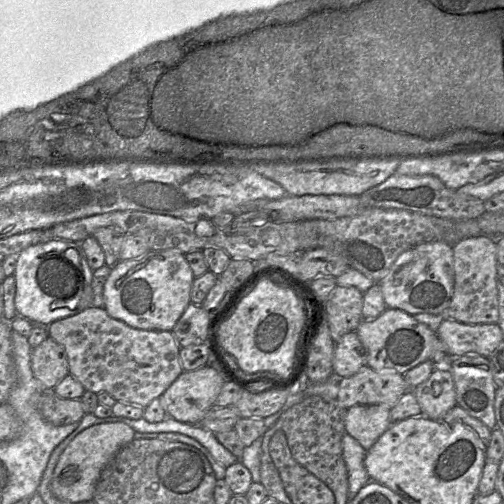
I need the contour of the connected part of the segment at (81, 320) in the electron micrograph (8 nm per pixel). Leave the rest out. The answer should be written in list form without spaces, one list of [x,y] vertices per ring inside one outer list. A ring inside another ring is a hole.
[[[90,307],[78,314],[47,326],[48,337],[65,349],[69,374],[85,390],[107,392],[118,402],[145,408],[184,371],[179,358],[180,347],[172,331],[132,328],[112,318],[104,307]]]

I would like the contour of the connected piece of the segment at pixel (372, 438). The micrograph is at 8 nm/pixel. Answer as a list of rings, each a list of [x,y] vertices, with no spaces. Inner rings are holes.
[[[355,405],[346,410],[345,432],[368,451],[389,428],[390,410],[382,405]]]

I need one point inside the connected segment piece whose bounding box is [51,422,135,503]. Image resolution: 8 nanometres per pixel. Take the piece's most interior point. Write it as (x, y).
(78, 469)

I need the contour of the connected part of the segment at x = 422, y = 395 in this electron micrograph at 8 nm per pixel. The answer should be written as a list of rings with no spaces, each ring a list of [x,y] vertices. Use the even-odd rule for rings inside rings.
[[[435,367],[426,381],[409,391],[414,393],[422,415],[432,420],[442,420],[443,416],[457,405],[453,376],[447,370]]]

